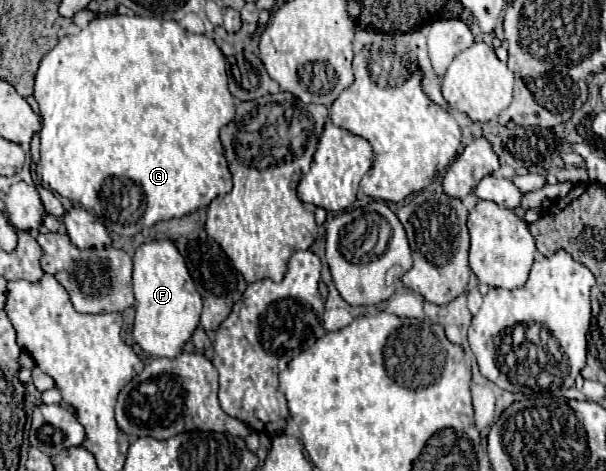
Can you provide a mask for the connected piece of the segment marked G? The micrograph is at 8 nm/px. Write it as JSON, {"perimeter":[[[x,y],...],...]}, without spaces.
{"perimeter":[[[109,16],[93,20],[87,28],[83,28],[75,36],[65,36],[57,42],[57,46],[41,60],[37,78],[35,78],[35,100],[41,108],[43,126],[40,135],[40,160],[38,172],[45,184],[61,196],[73,200],[75,204],[91,210],[101,220],[113,222],[113,232],[119,236],[135,236],[137,230],[151,228],[161,220],[181,218],[185,214],[195,212],[201,206],[209,206],[209,202],[217,196],[225,196],[231,188],[231,172],[227,168],[227,160],[223,158],[223,146],[219,140],[219,130],[229,124],[235,116],[233,96],[227,90],[227,72],[225,72],[225,56],[217,48],[217,44],[199,34],[191,34],[181,28],[175,20],[157,20],[157,18],[141,18],[141,16]]]}

